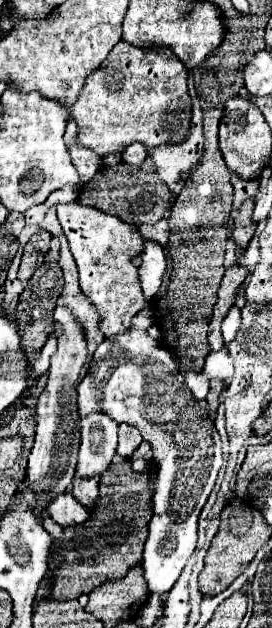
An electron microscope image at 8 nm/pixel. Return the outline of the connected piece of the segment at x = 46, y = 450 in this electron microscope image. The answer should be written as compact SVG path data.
M60 306L54 310L54 322L60 326L56 330L58 350L52 356L48 382L36 404L36 412L38 412L36 442L28 458L28 470L24 480L26 488L32 490L38 498L30 508L40 522L44 520L46 504L50 504L54 496L66 492L66 486L74 478L74 468L78 460L78 444L80 444L80 432L78 432L80 416L78 416L78 404L76 404L76 384L88 356L84 328L82 324L78 324L78 318L66 306Z

